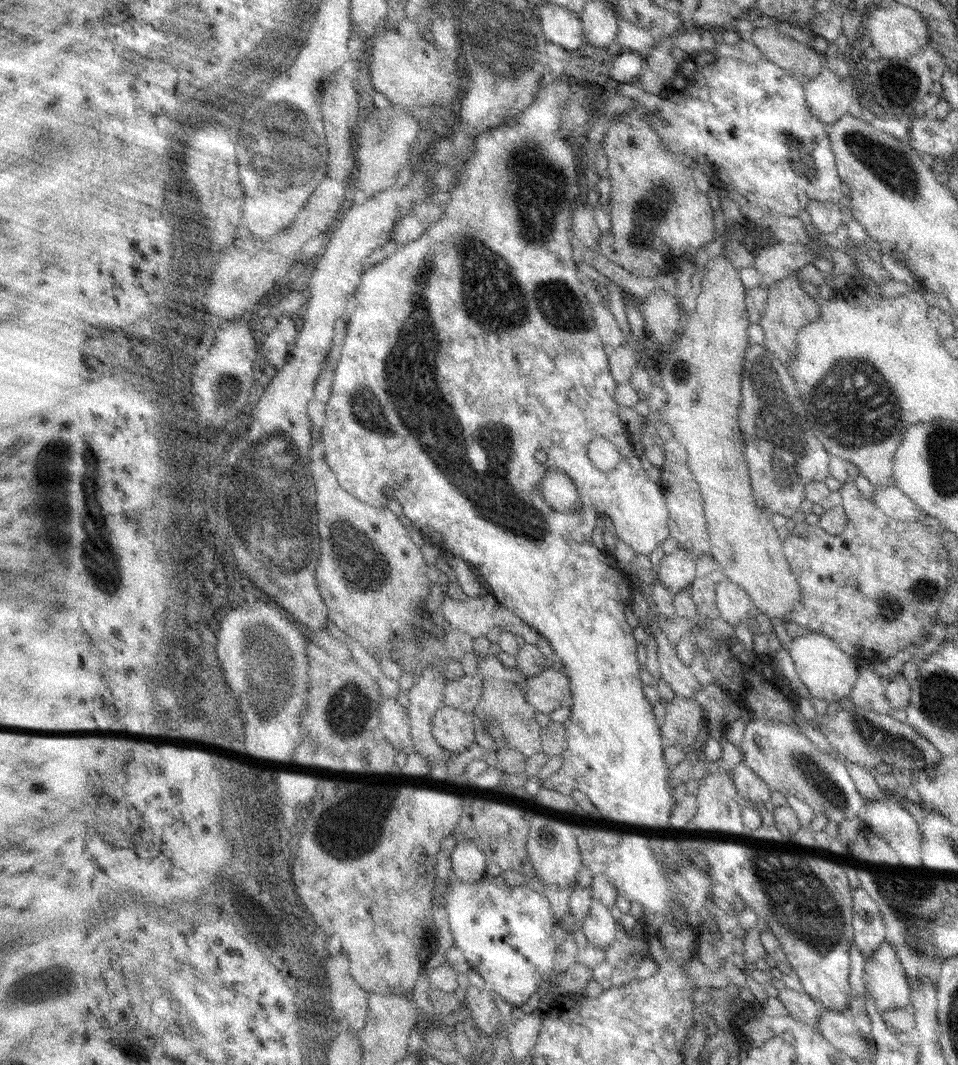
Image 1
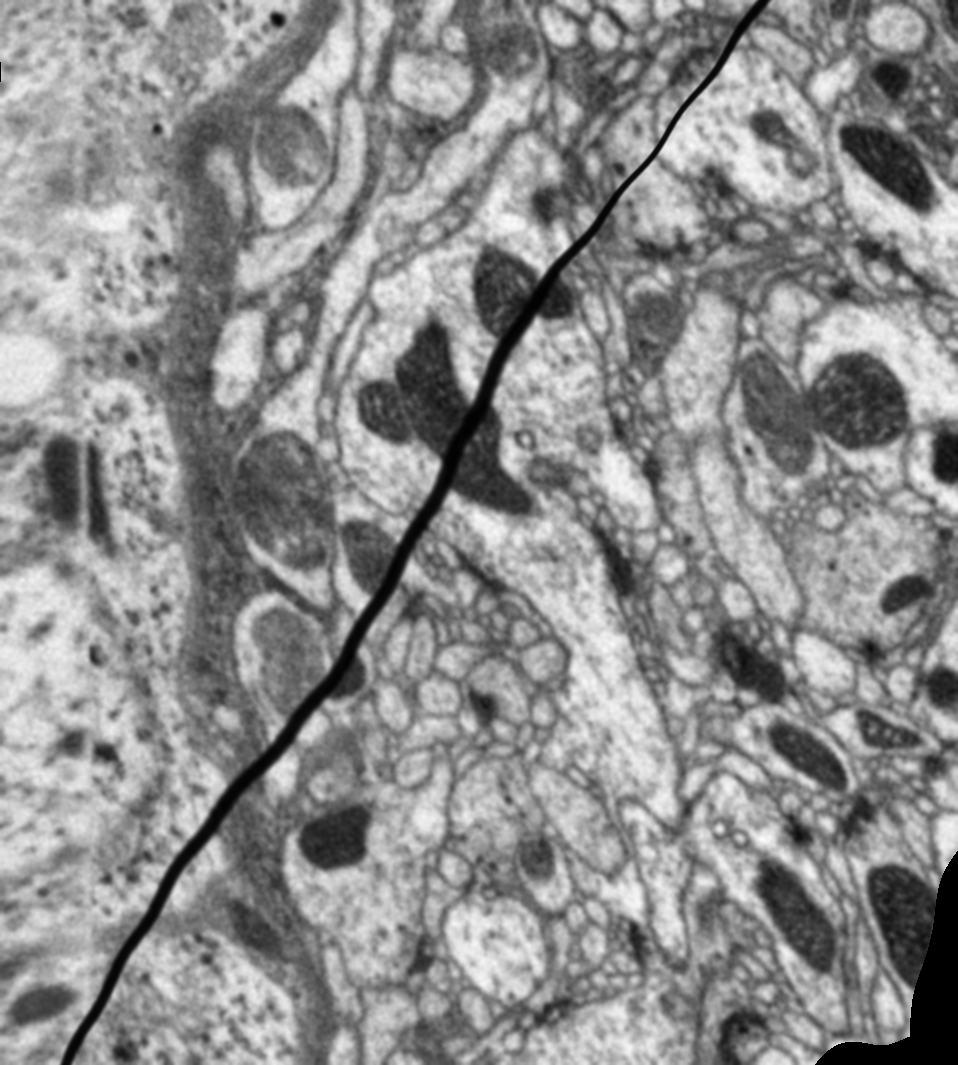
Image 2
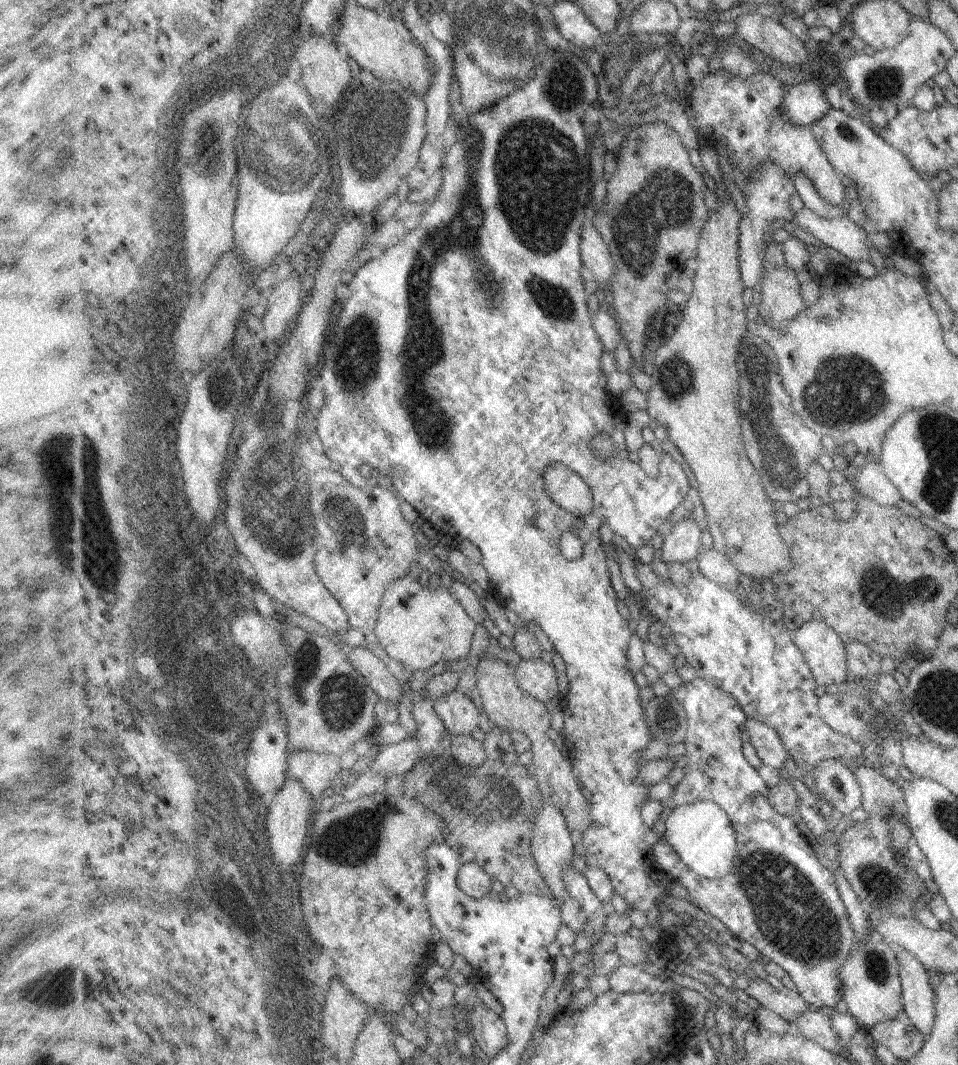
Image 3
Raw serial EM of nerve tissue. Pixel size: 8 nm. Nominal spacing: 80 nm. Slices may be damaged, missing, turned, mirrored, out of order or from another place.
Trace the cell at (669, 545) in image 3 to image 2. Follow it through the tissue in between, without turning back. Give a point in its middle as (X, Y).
(672, 565)

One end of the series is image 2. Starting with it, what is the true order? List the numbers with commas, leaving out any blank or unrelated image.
2, 1, 3

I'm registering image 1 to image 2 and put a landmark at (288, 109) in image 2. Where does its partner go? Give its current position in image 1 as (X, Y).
(281, 106)

